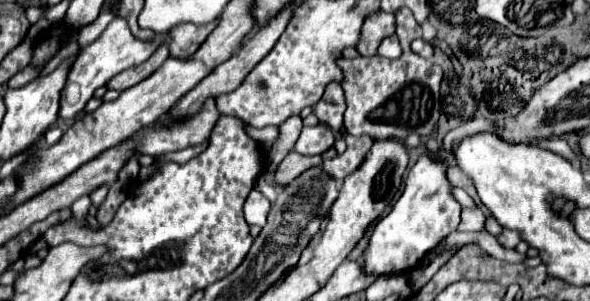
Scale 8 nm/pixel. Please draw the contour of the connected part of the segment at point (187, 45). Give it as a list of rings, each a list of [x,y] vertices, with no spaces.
[[[218,19],[214,23],[206,23],[202,27],[194,23],[180,23],[170,31],[170,55],[186,59],[196,53],[200,43],[214,31]]]

